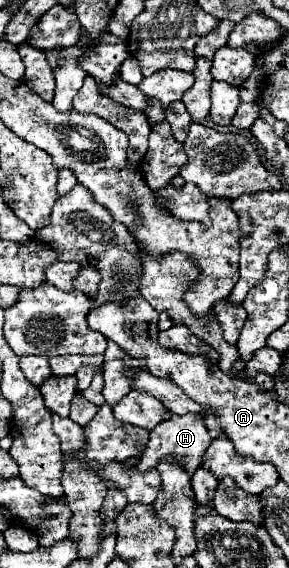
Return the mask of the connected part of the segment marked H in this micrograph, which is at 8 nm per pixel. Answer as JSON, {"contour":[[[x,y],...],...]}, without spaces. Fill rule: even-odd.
{"contour":[[[172,413],[166,421],[158,423],[152,431],[150,431],[150,441],[146,451],[140,455],[140,471],[148,471],[152,467],[158,465],[160,459],[178,459],[180,463],[184,463],[186,471],[190,475],[194,475],[196,467],[200,467],[200,455],[204,455],[204,451],[208,449],[210,443],[210,435],[208,429],[204,425],[204,417],[200,413],[186,413],[186,415],[176,415]]]}

